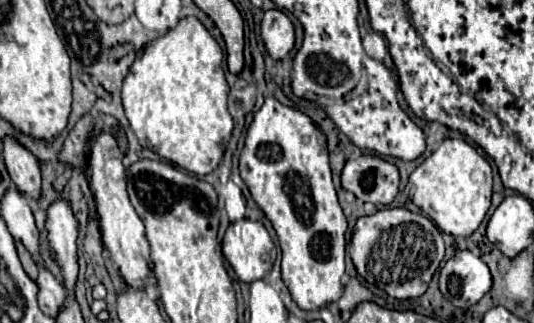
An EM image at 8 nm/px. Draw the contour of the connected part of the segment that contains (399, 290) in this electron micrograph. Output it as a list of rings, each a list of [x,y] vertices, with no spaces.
[[[379,209],[373,215],[365,215],[355,223],[349,255],[357,273],[369,283],[383,289],[395,299],[413,299],[427,291],[433,273],[445,255],[445,245],[437,225],[409,209]]]

